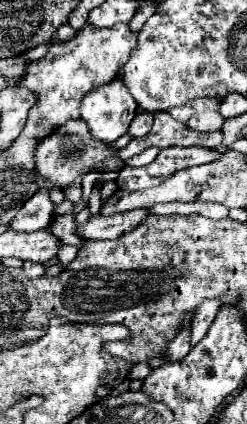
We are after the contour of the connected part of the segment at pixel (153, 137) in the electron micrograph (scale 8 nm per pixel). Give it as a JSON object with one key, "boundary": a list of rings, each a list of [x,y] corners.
{"boundary":[[[158,111],[154,115],[154,125],[148,131],[148,135],[130,141],[124,149],[120,149],[120,159],[130,159],[138,153],[142,153],[146,147],[190,147],[190,145],[204,145],[204,147],[216,147],[222,141],[222,131],[214,131],[214,133],[194,133],[190,127],[186,127],[184,123],[178,123],[176,119],[172,119],[166,111]]]}

